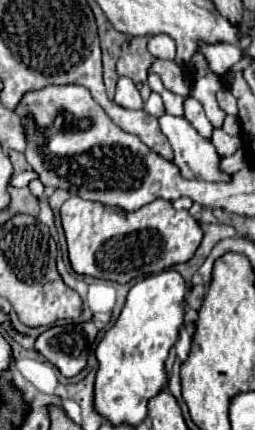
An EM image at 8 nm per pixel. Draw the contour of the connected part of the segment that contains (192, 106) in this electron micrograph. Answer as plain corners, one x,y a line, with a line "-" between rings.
186,99
184,103
184,117
190,121
190,125
206,139
206,141
212,141
212,125
210,121
206,119
204,115
204,109
202,109
202,103
196,101
196,99

